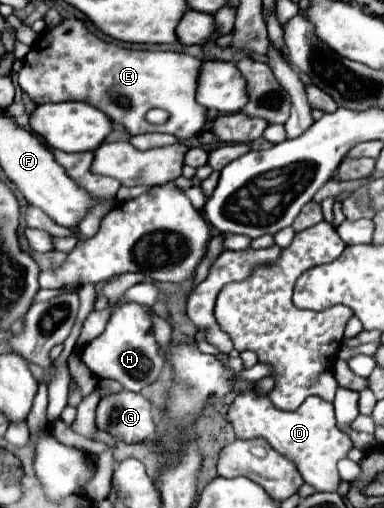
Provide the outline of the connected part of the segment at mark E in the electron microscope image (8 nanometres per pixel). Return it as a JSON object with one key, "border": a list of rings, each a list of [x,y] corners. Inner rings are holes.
{"border":[[[63,19],[55,29],[43,31],[39,41],[31,45],[23,69],[19,71],[19,85],[35,105],[85,101],[105,111],[131,135],[159,131],[187,139],[201,133],[207,113],[205,107],[195,101],[199,65],[199,59],[185,53],[123,49],[105,43],[89,33],[83,21]],[[153,107],[169,111],[171,117],[165,125],[149,125],[145,121],[145,113]]]}

